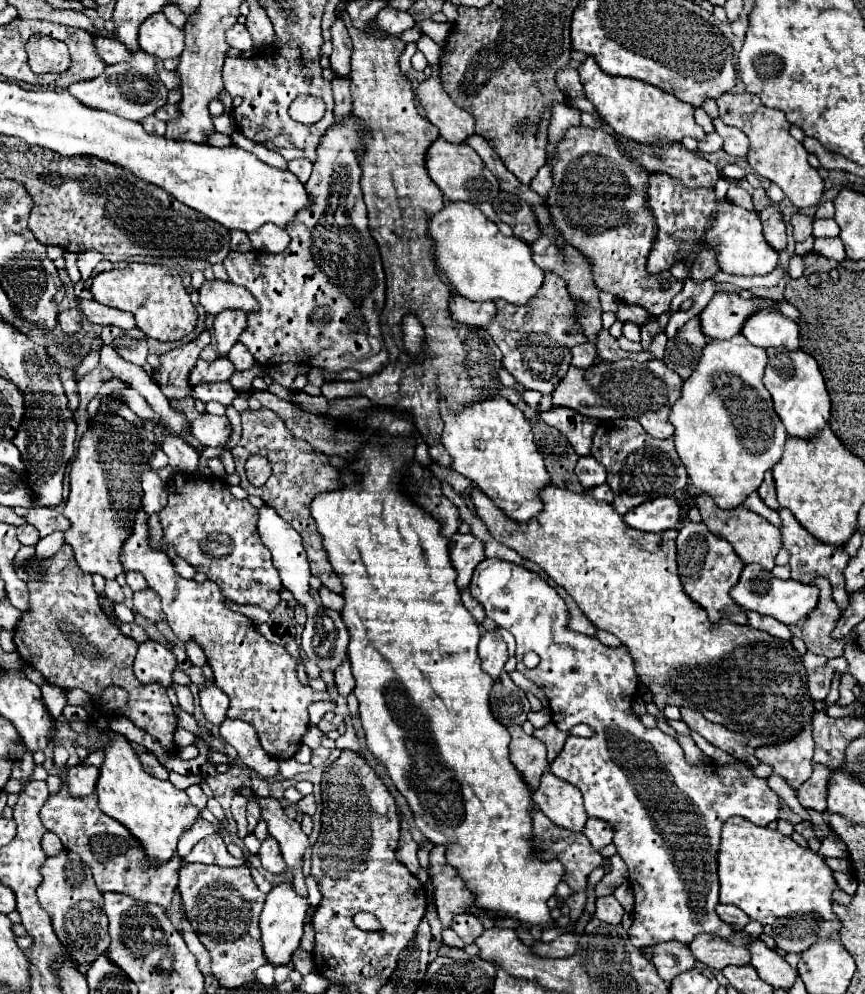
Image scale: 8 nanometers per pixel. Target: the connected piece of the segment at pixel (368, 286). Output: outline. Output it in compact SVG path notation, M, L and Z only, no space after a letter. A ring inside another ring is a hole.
M344 117L342 121L336 121L332 127L328 127L328 133L324 133L322 141L320 141L320 149L318 159L314 161L314 169L312 175L306 183L308 193L312 193L314 205L312 209L302 209L296 219L292 221L292 225L288 225L288 235L290 235L290 245L286 251L282 253L266 253L260 251L248 251L248 253L228 253L228 257L224 259L224 267L228 271L228 277L232 283L246 287L254 299L258 301L260 309L258 313L248 313L248 329L240 335L240 341L248 347L248 351L254 355L254 359L260 365L280 365L280 363L302 363L302 365L318 365L318 367L326 367L330 371L342 371L342 369L356 369L362 375L372 375L378 373L380 369L386 367L388 363L388 351L386 345L382 341L380 335L380 311L384 307L384 299L386 299L386 281L384 281L384 269L382 269L382 261L380 261L380 251L376 241L370 237L368 231L368 217L366 217L366 205L362 199L362 189L360 189L360 157L364 155L364 137L368 137L368 129L364 129L364 123L358 117Z

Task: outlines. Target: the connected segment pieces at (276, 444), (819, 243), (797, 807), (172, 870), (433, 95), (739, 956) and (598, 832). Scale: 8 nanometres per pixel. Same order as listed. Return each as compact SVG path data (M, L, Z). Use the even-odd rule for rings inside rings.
M246 409L246 411L242 411L242 439L232 449L232 455L236 461L236 471L242 479L240 487L244 487L248 491L248 495L260 497L266 505L270 505L284 521L288 521L300 533L308 561L310 561L312 575L320 577L322 585L328 587L330 591L342 593L340 579L336 577L336 573L332 571L332 567L328 563L328 555L322 547L322 537L314 525L312 515L310 515L310 501L316 493L334 491L340 487L336 467L332 467L328 463L328 457L324 453L312 449L306 441L298 443L298 439L292 437L292 433L288 433L288 427L284 425L284 421L280 421L280 417L276 417L276 413L272 413L270 409L258 409L258 411ZM252 455L262 455L272 465L270 481L266 481L262 487L254 487L246 477L244 465L246 465L248 457L252 457Z
M816 237L814 239L814 249L810 253L822 255L822 257L828 257L828 259L834 259L834 261L846 259L844 245L842 245L840 237Z
M771 775L768 778L769 787L782 799L782 801L803 820L809 820L808 813L799 803L795 791L786 783L784 778Z
M62 787L56 795L48 797L40 811L40 819L48 831L60 837L68 851L74 851L82 857L82 861L92 869L100 891L124 893L136 901L156 903L168 913L178 885L178 867L182 863L178 853L174 853L172 861L164 865L148 865L148 859L140 849L140 841L136 841L128 829L98 809L96 793L86 797L72 797L68 795L66 787Z
M432 67L432 75L418 83L416 95L426 111L426 117L440 129L442 139L462 143L474 133L474 117L448 99L448 93L440 85L438 67Z
M750 921L744 927L744 933L740 937L732 937L732 941L700 933L700 937L694 937L694 941L688 945L688 949L694 953L694 957L698 961L720 971L726 965L750 963L746 939L748 937L760 937L760 933L762 933L762 925L758 921Z
M588 819L586 821L586 827L584 827L584 835L590 839L592 847L594 849L602 849L606 847L608 843L612 843L612 827L606 823L606 821L600 821L600 819Z

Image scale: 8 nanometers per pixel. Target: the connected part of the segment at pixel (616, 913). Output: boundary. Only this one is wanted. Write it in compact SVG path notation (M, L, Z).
M606 897L596 901L596 913L594 913L600 921L604 923L614 923L618 925L622 921L624 915L624 907L612 907L612 901L608 901Z

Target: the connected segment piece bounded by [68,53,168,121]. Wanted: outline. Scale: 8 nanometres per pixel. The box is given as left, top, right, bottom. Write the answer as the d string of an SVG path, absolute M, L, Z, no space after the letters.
M134 53L132 61L108 65L106 71L92 81L72 83L68 87L68 93L72 93L72 97L76 97L80 103L88 105L90 109L108 111L108 113L114 113L114 115L130 119L130 121L142 121L144 117L152 115L158 107L166 105L168 89L160 83L152 57L146 53Z

